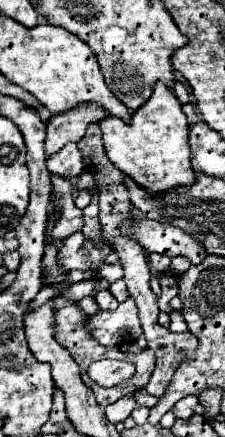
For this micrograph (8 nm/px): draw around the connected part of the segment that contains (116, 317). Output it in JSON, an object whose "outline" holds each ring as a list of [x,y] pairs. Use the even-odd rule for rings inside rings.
{"outline":[[[129,297],[114,311],[99,311],[89,319],[89,329],[93,337],[105,347],[117,347],[123,343],[137,341],[143,333],[141,321],[137,317],[135,301]]]}

